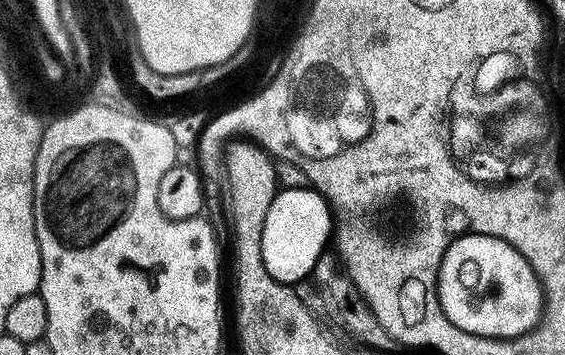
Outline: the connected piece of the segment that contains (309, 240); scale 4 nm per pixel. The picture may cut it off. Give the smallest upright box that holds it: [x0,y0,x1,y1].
[262,186,334,285]

